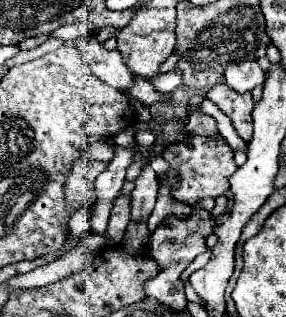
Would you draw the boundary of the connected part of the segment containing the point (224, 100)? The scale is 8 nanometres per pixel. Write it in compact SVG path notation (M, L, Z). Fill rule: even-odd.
M215 84L207 94L207 100L211 100L213 104L217 104L217 108L227 114L233 122L233 128L237 130L237 134L249 142L253 136L253 120L251 120L251 112L253 112L253 98L251 94L239 94L235 90L231 90L227 84Z

